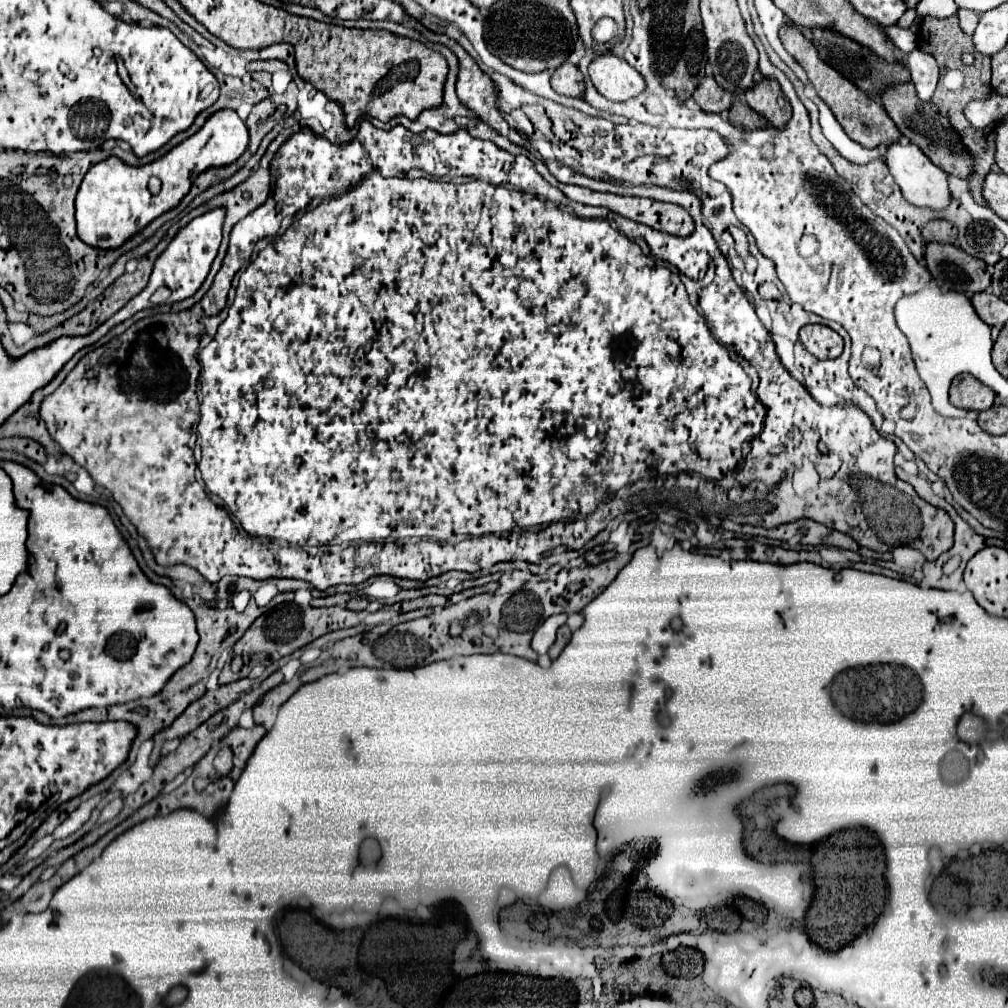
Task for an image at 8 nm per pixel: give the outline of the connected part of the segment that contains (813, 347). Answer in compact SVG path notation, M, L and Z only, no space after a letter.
M805 325L799 331L799 339L803 347L820 360L835 359L843 351L843 339L825 325Z

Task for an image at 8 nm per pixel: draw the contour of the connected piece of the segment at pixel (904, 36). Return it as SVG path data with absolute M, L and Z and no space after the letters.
M891 25L891 27L881 27L883 33L887 35L887 39L903 53L911 53L917 45L915 45L915 35L909 35L909 29L901 29L899 25Z

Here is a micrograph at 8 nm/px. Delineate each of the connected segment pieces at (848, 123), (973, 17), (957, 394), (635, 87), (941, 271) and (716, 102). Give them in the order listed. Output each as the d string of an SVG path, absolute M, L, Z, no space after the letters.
M783 27L781 29L781 41L785 45L785 49L791 53L791 57L805 69L809 81L813 83L817 95L831 107L835 119L839 121L839 125L843 127L843 131L857 143L861 143L863 147L871 149L871 147L879 147L879 145L891 145L895 141L901 139L899 129L895 127L895 123L891 121L891 117L887 115L885 107L879 101L873 101L867 93L859 91L851 81L847 81L843 75L839 75L835 69L831 69L827 63L823 63L813 47L813 43L809 39L803 37L803 33L795 27Z
M959 9L957 15L959 15L959 25L961 25L961 29L963 29L967 35L973 35L973 31L975 31L975 27L977 27L977 23L979 23L979 15L973 13L973 11L969 11L969 9Z
M967 373L957 375L949 389L949 401L959 409L983 411L993 405L993 399L995 399L995 393Z
M599 55L589 63L589 77L595 89L611 101L627 101L645 89L643 77L621 57Z
M927 243L925 263L943 291L959 291L971 297L991 285L991 273L987 271L985 261L967 255L955 245Z
M705 77L701 81L701 85L695 89L695 95L693 95L695 103L705 111L705 113L725 113L729 111L731 103L733 103L733 95L723 91L713 77Z

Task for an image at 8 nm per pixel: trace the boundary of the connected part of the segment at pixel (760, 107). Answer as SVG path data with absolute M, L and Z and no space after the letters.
M763 79L755 87L747 89L745 97L747 105L763 115L769 125L773 125L775 129L787 127L787 121L791 119L791 105L775 81Z

